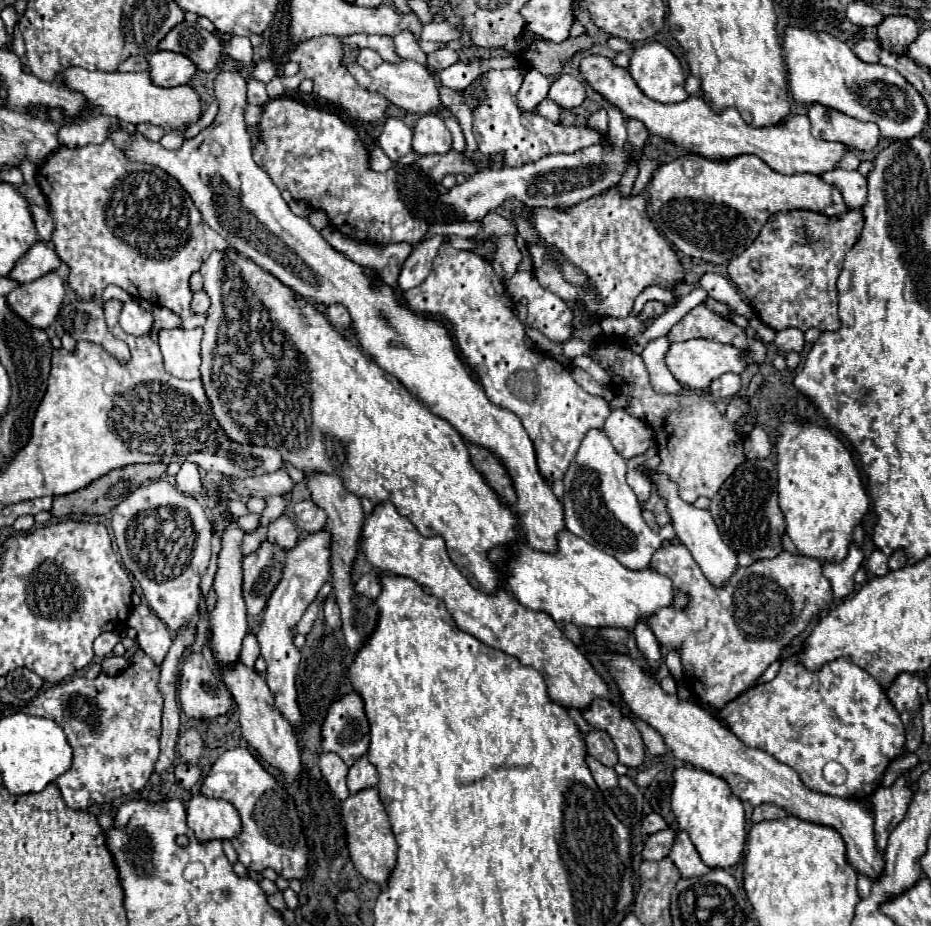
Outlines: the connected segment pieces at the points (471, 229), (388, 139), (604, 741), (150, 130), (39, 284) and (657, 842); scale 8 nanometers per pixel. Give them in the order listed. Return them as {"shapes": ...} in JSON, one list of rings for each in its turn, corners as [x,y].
{"shapes":[[[[453,222],[434,224],[427,229],[423,239],[433,237],[433,235],[458,235],[467,238],[469,235],[477,235],[477,233],[479,233],[479,223]]],[[[387,119],[379,135],[379,145],[391,161],[399,161],[403,155],[411,153],[411,129],[401,119]]],[[[593,729],[593,731],[581,731],[581,737],[587,745],[587,753],[593,755],[597,761],[601,761],[607,767],[617,765],[617,751],[611,741],[611,737],[605,731]]],[[[139,123],[137,129],[151,141],[159,141],[163,135],[165,135],[165,129],[159,127],[159,125],[147,125],[147,123]]],[[[47,273],[31,283],[19,285],[5,297],[5,301],[9,309],[31,327],[47,329],[55,321],[63,305],[63,297],[63,279],[57,273]]],[[[667,827],[663,831],[657,831],[653,835],[647,837],[645,841],[645,849],[643,849],[643,859],[649,859],[649,861],[659,861],[663,857],[669,855],[671,851],[671,845],[675,841],[675,827]]]]}

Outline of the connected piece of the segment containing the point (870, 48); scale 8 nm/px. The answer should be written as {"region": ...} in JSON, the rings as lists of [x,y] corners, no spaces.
{"region":[[[861,39],[853,49],[855,49],[855,55],[865,63],[879,61],[879,41],[877,39]]]}

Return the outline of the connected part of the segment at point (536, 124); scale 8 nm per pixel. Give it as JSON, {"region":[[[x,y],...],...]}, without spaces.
{"region":[[[527,65],[513,69],[489,69],[483,75],[485,97],[481,99],[479,107],[473,111],[473,135],[483,155],[487,157],[501,155],[503,165],[519,167],[537,161],[549,153],[575,153],[583,147],[597,145],[601,141],[601,135],[593,129],[563,127],[561,123],[551,123],[549,119],[537,113],[521,113],[515,105],[515,93],[519,91],[525,73],[527,73]]]}

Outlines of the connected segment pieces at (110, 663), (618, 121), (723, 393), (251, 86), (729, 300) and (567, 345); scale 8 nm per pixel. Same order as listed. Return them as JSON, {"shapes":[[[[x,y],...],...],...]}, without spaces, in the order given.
{"shapes":[[[[109,655],[109,657],[105,657],[105,659],[103,659],[103,663],[101,663],[101,671],[103,671],[103,673],[107,673],[107,675],[117,675],[117,673],[121,673],[127,665],[129,665],[129,663],[127,663],[127,659],[125,659],[125,657]]],[[[617,107],[609,109],[609,133],[607,133],[609,141],[619,147],[625,149],[627,147],[627,129],[625,129],[625,117]]],[[[723,373],[721,377],[717,377],[713,383],[711,383],[711,393],[715,395],[715,391],[719,393],[719,397],[727,399],[727,397],[733,397],[737,395],[737,391],[741,389],[741,377],[737,373]]],[[[251,79],[247,83],[247,103],[253,103],[253,105],[263,107],[267,101],[269,101],[269,97],[265,93],[265,83],[261,83],[257,79]]],[[[705,273],[705,275],[699,279],[699,285],[701,285],[703,289],[707,289],[709,297],[713,297],[713,299],[729,305],[735,313],[751,319],[751,307],[741,299],[739,291],[735,289],[735,285],[733,285],[729,279],[725,279],[725,277],[717,275],[717,273]]],[[[571,338],[564,342],[564,355],[568,358],[575,358],[582,354],[590,355],[591,344],[581,339]]]]}

